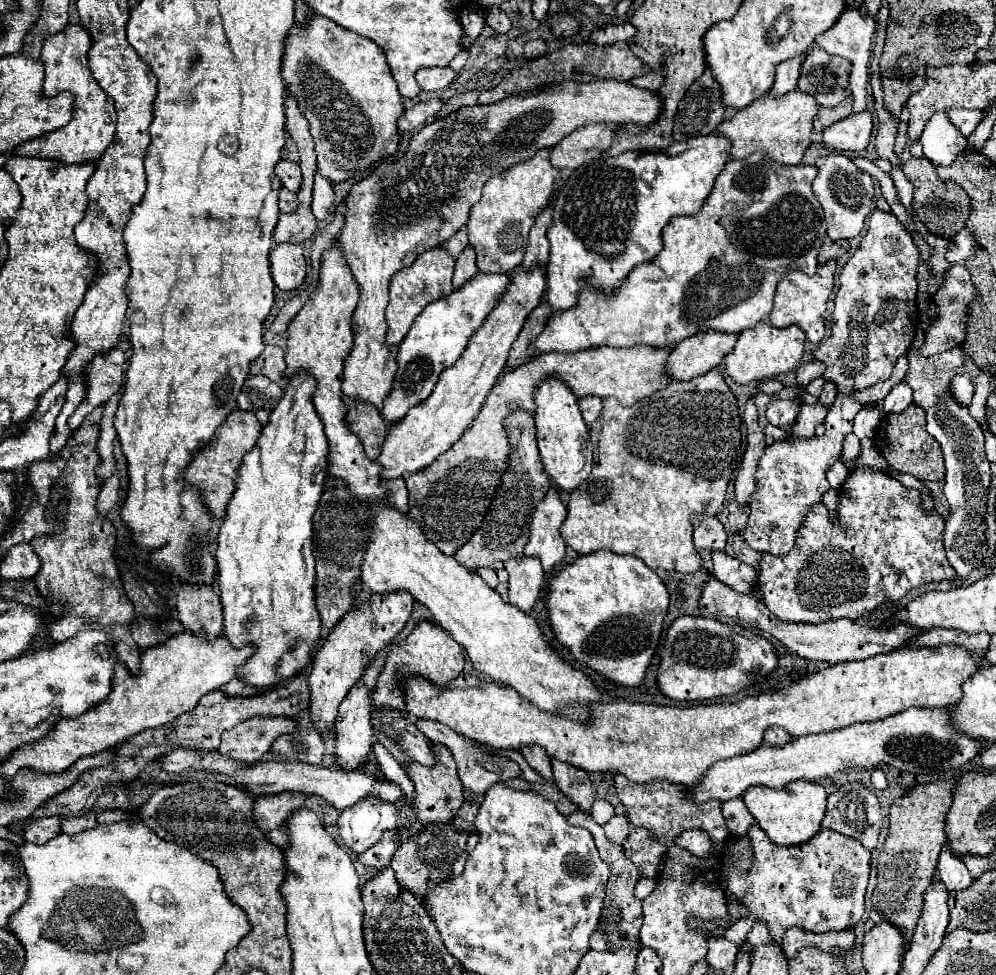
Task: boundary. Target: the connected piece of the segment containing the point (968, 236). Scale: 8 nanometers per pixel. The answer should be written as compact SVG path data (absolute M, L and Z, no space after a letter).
M962 228L958 232L958 236L952 237L952 244L950 244L946 259L950 265L964 264L966 258L970 258L974 254L976 248L976 240L972 236L972 232L968 228Z

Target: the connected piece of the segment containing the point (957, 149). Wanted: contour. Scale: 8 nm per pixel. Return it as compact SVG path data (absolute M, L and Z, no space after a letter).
M938 112L928 120L920 144L932 164L948 166L966 148L966 136L950 122L946 112Z

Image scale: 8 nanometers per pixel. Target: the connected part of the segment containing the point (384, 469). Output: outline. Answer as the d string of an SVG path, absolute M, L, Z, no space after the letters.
M520 266L514 270L512 284L508 286L504 298L492 310L484 326L474 332L460 360L440 374L434 392L428 396L428 400L424 400L424 404L410 408L408 416L404 416L400 424L392 424L392 428L388 428L386 442L382 444L382 452L377 459L381 466L382 478L390 480L406 472L418 472L426 468L442 452L452 448L452 444L458 442L460 436L464 436L472 420L480 414L480 408L484 406L484 400L492 390L494 382L502 374L510 346L522 330L522 324L528 314L538 306L544 286L546 278L542 268L532 268L532 272L524 272L524 268Z

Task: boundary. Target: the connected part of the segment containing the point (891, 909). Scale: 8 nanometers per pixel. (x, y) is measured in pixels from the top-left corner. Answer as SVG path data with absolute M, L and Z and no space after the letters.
M938 780L926 786L916 786L910 794L894 800L890 810L890 828L884 848L878 858L878 884L872 892L872 904L878 914L900 928L906 942L910 940L918 916L922 910L922 894L932 882L936 872L938 854L946 842L944 838L944 818L952 804L952 780Z

